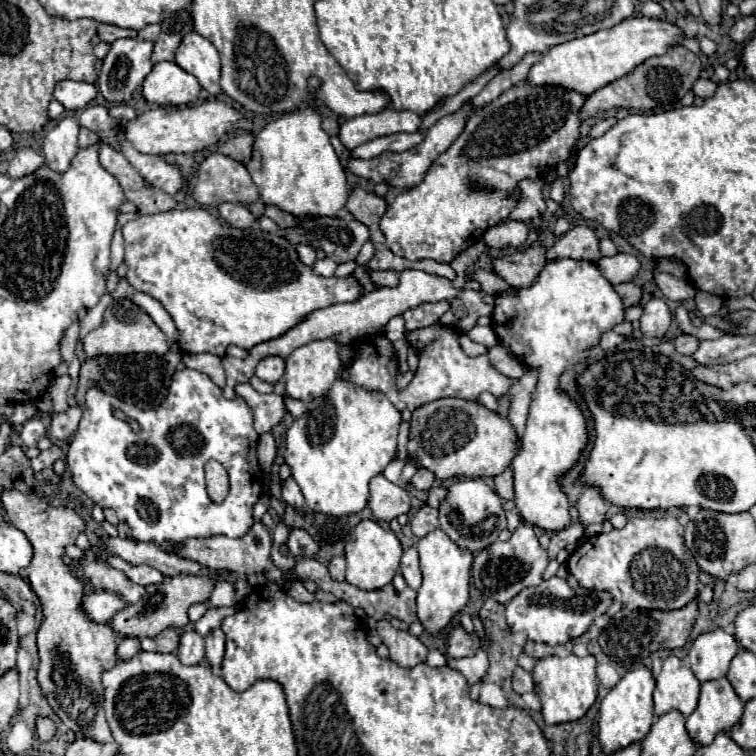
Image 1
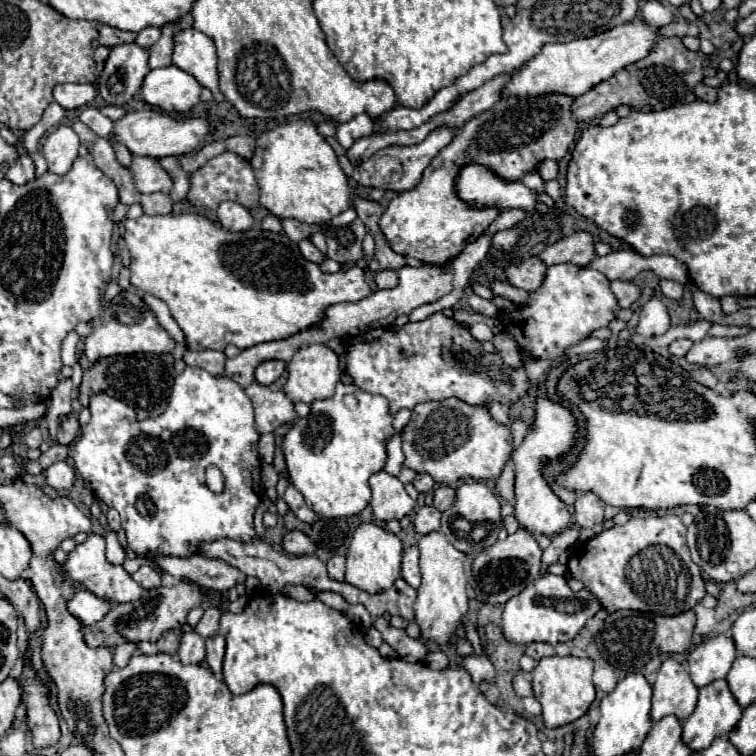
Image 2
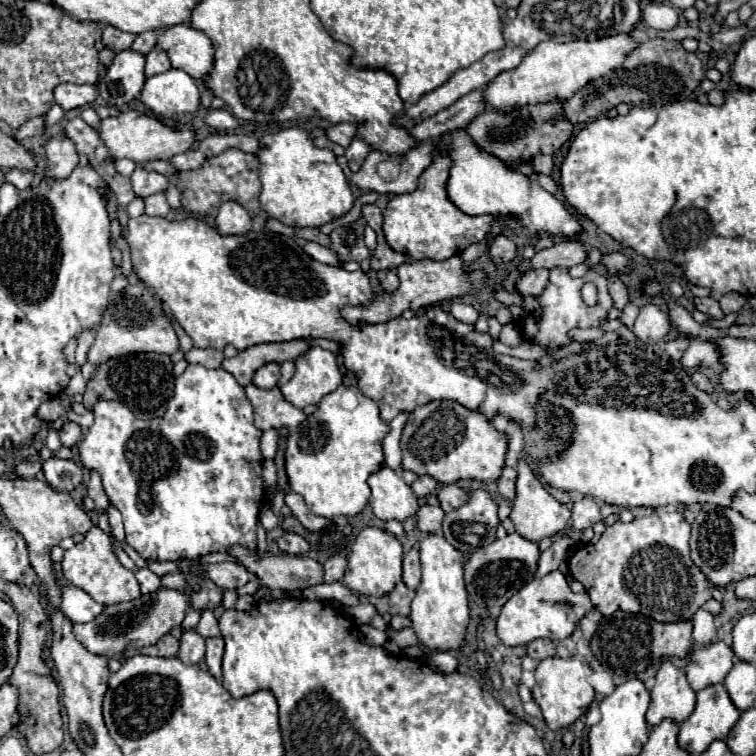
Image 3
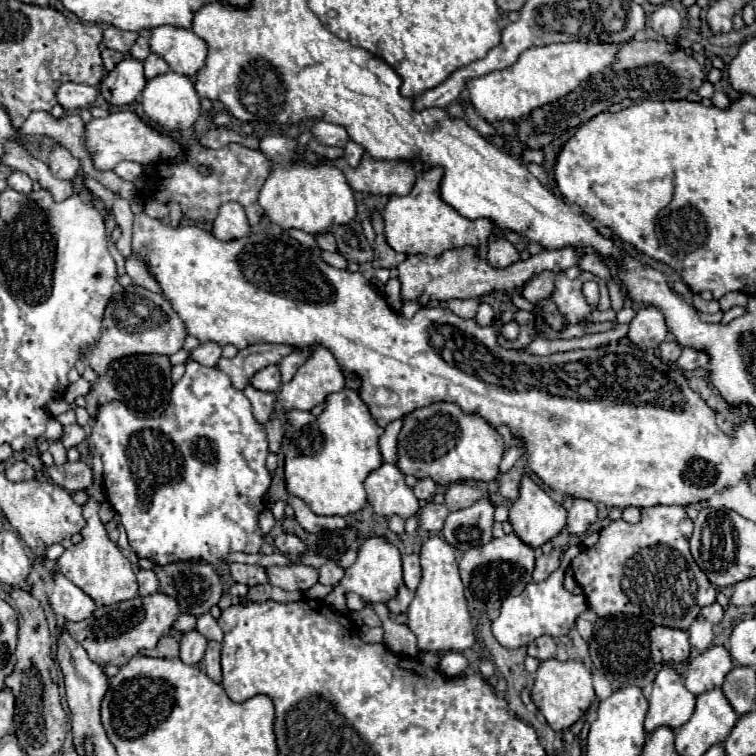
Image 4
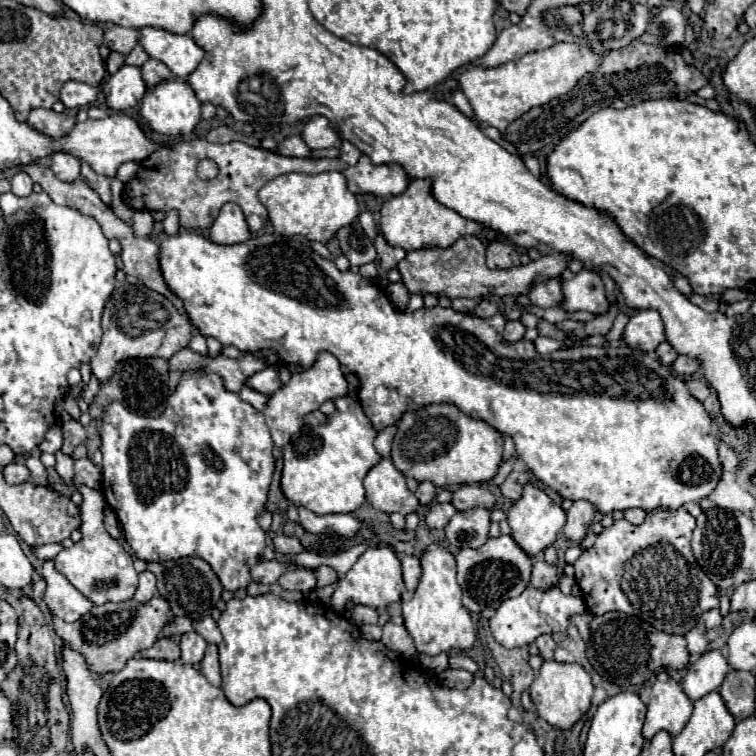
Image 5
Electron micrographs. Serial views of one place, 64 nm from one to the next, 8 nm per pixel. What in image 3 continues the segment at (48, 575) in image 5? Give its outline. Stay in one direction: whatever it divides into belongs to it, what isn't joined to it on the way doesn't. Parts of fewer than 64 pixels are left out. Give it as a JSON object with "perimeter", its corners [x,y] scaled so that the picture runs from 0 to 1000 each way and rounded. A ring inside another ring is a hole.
{"perimeter":[[[87,772],[79,780],[82,780],[82,786],[79,786],[79,807],[95,823],[124,820],[138,807],[138,802],[127,799],[127,794],[122,794],[122,788],[116,788],[108,778]]]}

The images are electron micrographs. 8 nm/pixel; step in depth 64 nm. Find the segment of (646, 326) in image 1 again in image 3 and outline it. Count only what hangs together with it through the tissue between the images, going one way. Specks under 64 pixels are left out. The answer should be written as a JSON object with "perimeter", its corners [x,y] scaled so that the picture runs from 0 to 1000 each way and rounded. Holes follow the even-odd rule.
{"perimeter":[[[854,402],[852,407],[847,407],[836,439],[844,450],[854,455],[868,455],[886,439],[886,421],[868,402]]]}

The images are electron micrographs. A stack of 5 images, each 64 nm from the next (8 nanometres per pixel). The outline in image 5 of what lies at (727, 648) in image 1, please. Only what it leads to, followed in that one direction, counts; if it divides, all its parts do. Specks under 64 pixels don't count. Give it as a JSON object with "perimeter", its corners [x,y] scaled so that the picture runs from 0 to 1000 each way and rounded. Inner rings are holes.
{"perimeter":[[[950,860],[934,862],[907,889],[907,894],[902,899],[902,913],[915,929],[921,929],[923,923],[950,913],[958,894],[963,892],[963,886],[966,886],[966,881],[963,881],[960,870]]]}

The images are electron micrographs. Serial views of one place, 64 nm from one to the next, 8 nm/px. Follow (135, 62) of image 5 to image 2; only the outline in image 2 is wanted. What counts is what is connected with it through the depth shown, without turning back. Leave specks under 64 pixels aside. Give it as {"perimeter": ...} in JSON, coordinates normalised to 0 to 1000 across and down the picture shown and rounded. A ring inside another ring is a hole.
{"perimeter":[[[190,37],[183,48],[180,48],[180,58],[188,63],[198,63],[206,53],[212,50],[212,37]]]}

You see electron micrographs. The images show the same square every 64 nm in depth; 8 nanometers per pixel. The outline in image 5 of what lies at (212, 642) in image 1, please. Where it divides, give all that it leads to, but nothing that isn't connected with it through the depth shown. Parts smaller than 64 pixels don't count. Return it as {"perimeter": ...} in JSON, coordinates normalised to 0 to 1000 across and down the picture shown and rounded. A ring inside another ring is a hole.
{"perimeter":[[[275,852],[272,868],[265,876],[265,881],[267,881],[267,892],[272,894],[272,899],[280,907],[291,907],[294,897],[291,897],[291,876],[288,876],[288,857],[286,857],[286,852]]]}

